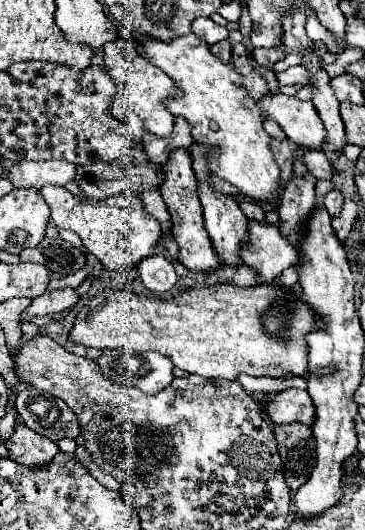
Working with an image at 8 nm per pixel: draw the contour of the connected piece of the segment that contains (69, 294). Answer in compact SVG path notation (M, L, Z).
M56 289L56 291L46 291L40 297L34 297L32 303L22 311L20 321L32 321L34 317L44 317L44 315L54 315L64 309L74 307L80 301L74 289Z

